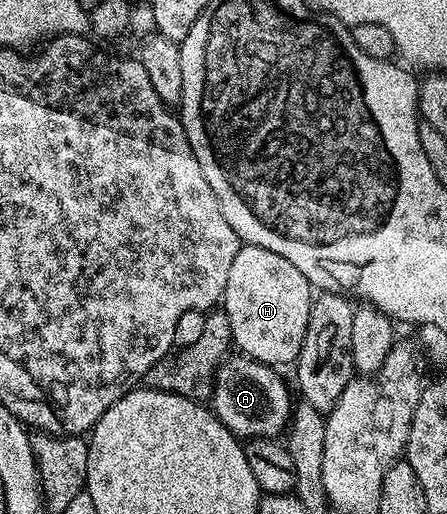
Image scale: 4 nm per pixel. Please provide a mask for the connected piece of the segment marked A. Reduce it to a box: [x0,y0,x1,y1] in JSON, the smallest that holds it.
[211,356,295,440]

